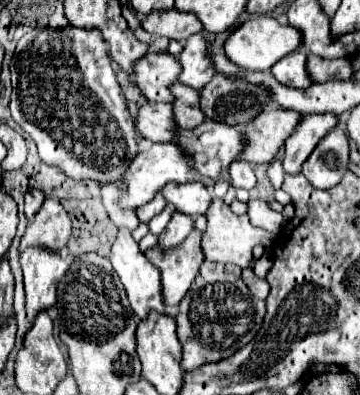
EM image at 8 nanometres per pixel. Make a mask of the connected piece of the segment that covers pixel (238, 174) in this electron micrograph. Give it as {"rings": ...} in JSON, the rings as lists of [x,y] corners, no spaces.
{"rings":[[[233,161],[229,165],[229,183],[235,189],[253,189],[255,187],[255,173],[247,161]]]}

